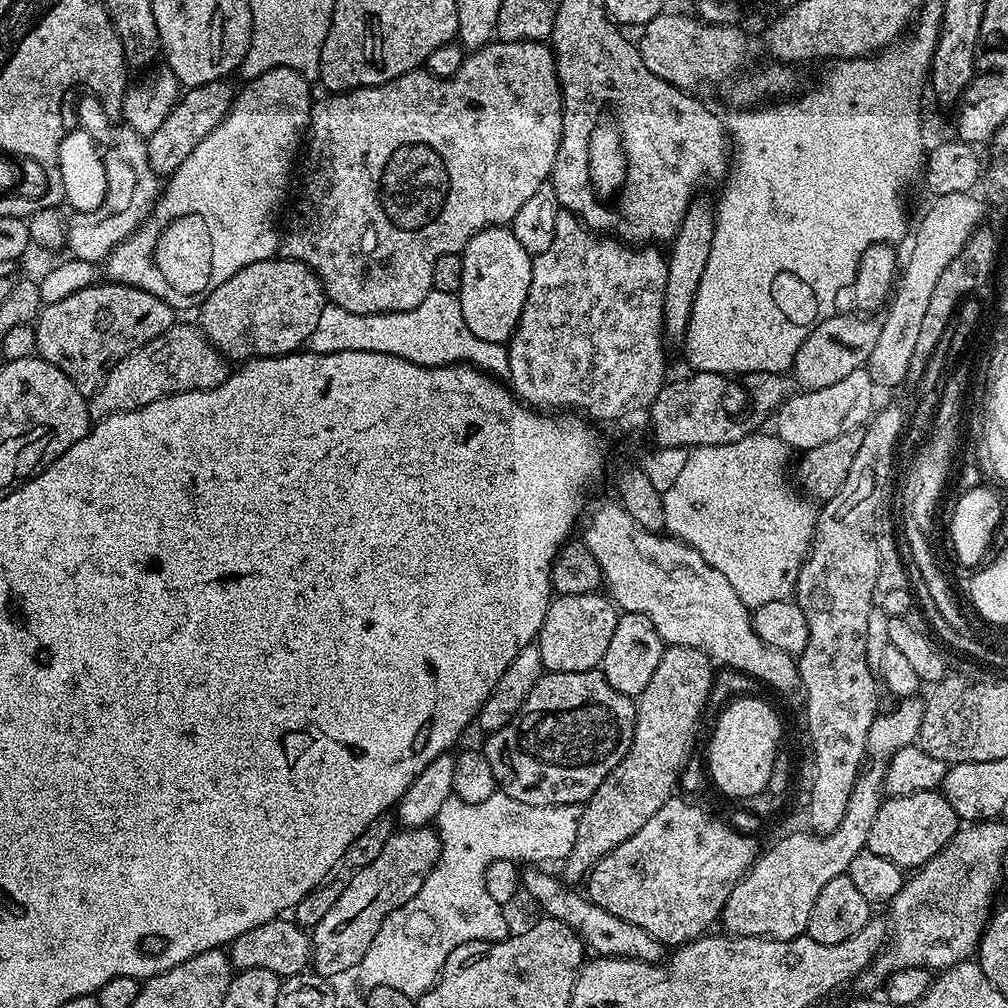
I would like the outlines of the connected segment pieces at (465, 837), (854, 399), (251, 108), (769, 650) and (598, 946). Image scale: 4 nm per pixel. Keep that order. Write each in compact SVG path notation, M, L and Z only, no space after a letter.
M497 790L486 798L486 802L471 804L462 802L462 798L452 795L446 798L442 810L438 810L434 827L440 838L440 857L422 882L422 890L410 898L398 910L394 910L378 926L370 950L362 958L358 969L360 980L368 988L394 986L402 994L418 998L423 992L429 992L432 985L440 979L446 958L458 946L475 940L507 940L510 935L505 909L490 894L486 894L486 866L495 860L514 860L532 862L535 856L553 856L556 862L563 862L574 850L574 838L578 838L580 808L574 804L555 804L554 806L526 806L510 798L505 792Z
M867 367L846 374L846 378L834 382L834 386L822 386L822 390L813 392L797 391L797 396L789 395L776 409L774 435L792 450L822 446L822 442L830 442L830 438L838 438L838 434L846 434L846 430L864 428L874 415L872 403L876 400L876 392L877 385L872 383Z
M275 68L269 72L263 72L261 76L255 76L255 78L247 81L243 86L245 88L241 92L239 90L238 95L232 100L231 108L225 119L216 129L211 130L210 134L206 135L206 138L202 139L198 146L194 147L194 150L187 155L186 160L178 166L176 172L167 177L156 203L152 205L144 219L108 255L107 260L103 261L102 268L108 271L107 279L109 281L129 284L135 288L146 290L150 294L162 298L162 302L166 302L173 310L192 307L192 309L195 309L203 304L204 299L211 292L218 290L218 286L222 286L222 282L226 282L226 278L234 278L234 274L238 274L238 270L242 270L254 262L271 260L277 255L278 249L282 244L282 232L279 227L276 229L276 219L280 216L280 207L283 206L284 195L288 192L288 171L292 168L292 159L299 152L301 155L302 145L306 140L306 133L309 131L312 123L314 95L312 96L311 90L308 89L311 88L309 81L289 68Z
M616 502L602 505L589 518L582 543L598 558L607 595L617 609L650 618L665 645L696 648L717 665L744 672L761 685L769 684L784 692L797 687L793 653L778 650L758 638L750 610L734 594L734 586L689 544L671 534L642 530Z
M528 866L520 874L520 884L527 894L545 911L549 919L561 921L564 925L570 926L585 947L595 955L601 956L622 956L638 962L647 964L659 964L665 959L666 945L658 938L646 934L642 926L634 926L634 922L626 922L614 914L610 914L604 907L598 907L595 903L576 892L577 889L569 888L556 879L538 869Z

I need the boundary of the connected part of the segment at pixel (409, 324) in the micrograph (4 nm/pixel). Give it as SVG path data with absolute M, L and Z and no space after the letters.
M429 292L414 310L405 312L379 312L378 314L354 314L342 310L342 306L325 303L322 314L314 326L306 345L307 351L318 354L334 354L342 350L370 350L378 354L394 354L406 362L414 362L427 368L441 368L444 364L469 363L487 372L493 378L508 376L508 350L503 344L482 342L470 334L466 318L462 318L462 306L451 292Z

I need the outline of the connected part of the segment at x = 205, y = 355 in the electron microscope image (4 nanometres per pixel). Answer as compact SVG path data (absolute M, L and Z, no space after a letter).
M195 323L173 324L166 334L146 342L118 362L106 374L99 388L87 397L88 414L93 421L104 420L119 412L145 408L150 402L179 392L201 392L216 388L230 375L230 361L204 337Z

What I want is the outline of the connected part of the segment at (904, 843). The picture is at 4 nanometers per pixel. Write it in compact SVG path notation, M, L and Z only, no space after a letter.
M939 791L919 792L905 796L888 796L874 814L874 822L870 826L867 851L879 854L882 858L894 862L902 870L919 870L926 862L930 862L955 837L962 827L962 821L957 816L954 806Z

